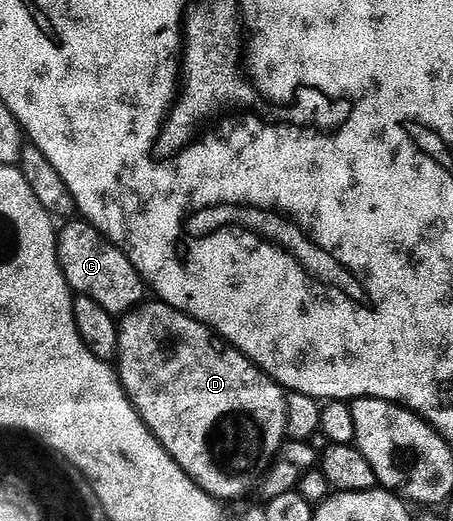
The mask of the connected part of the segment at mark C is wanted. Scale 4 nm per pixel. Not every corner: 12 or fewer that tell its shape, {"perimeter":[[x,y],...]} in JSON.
{"perimeter":[[69,220],[57,259],[74,295],[114,316],[146,301],[141,273],[90,222]]}

